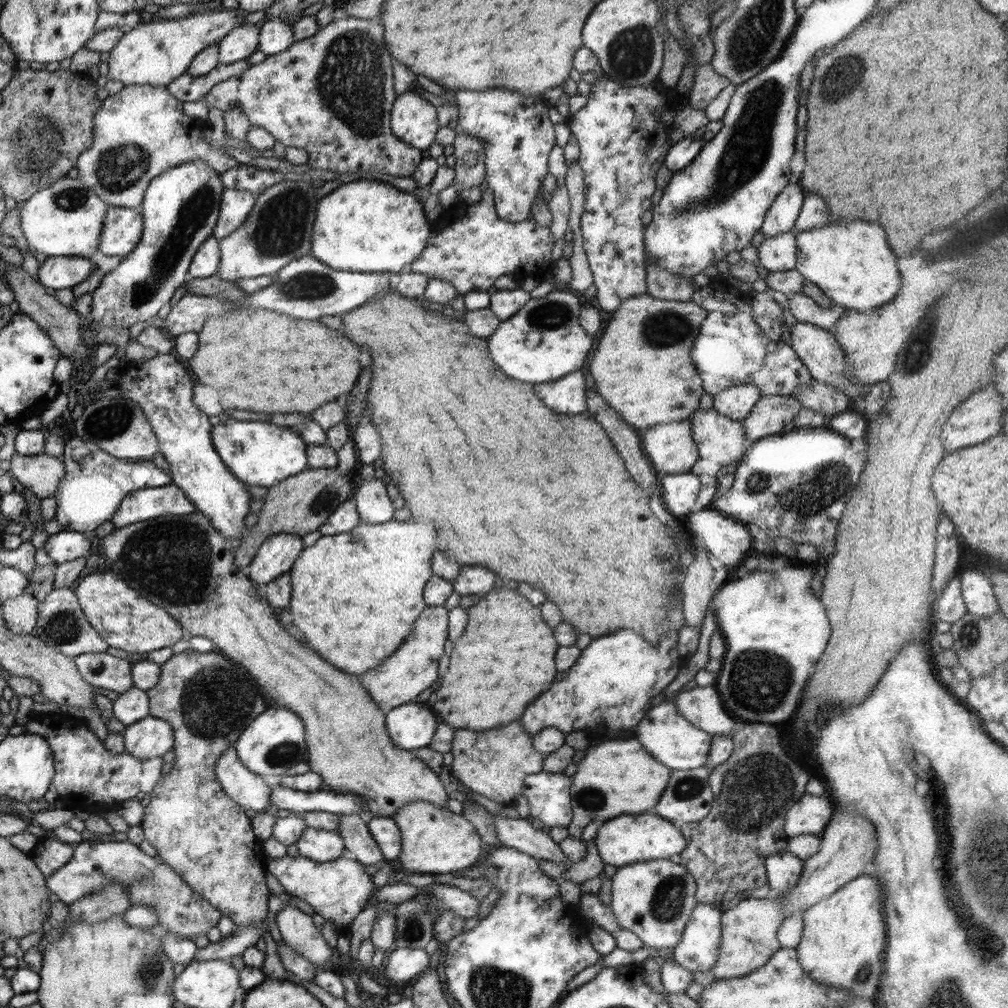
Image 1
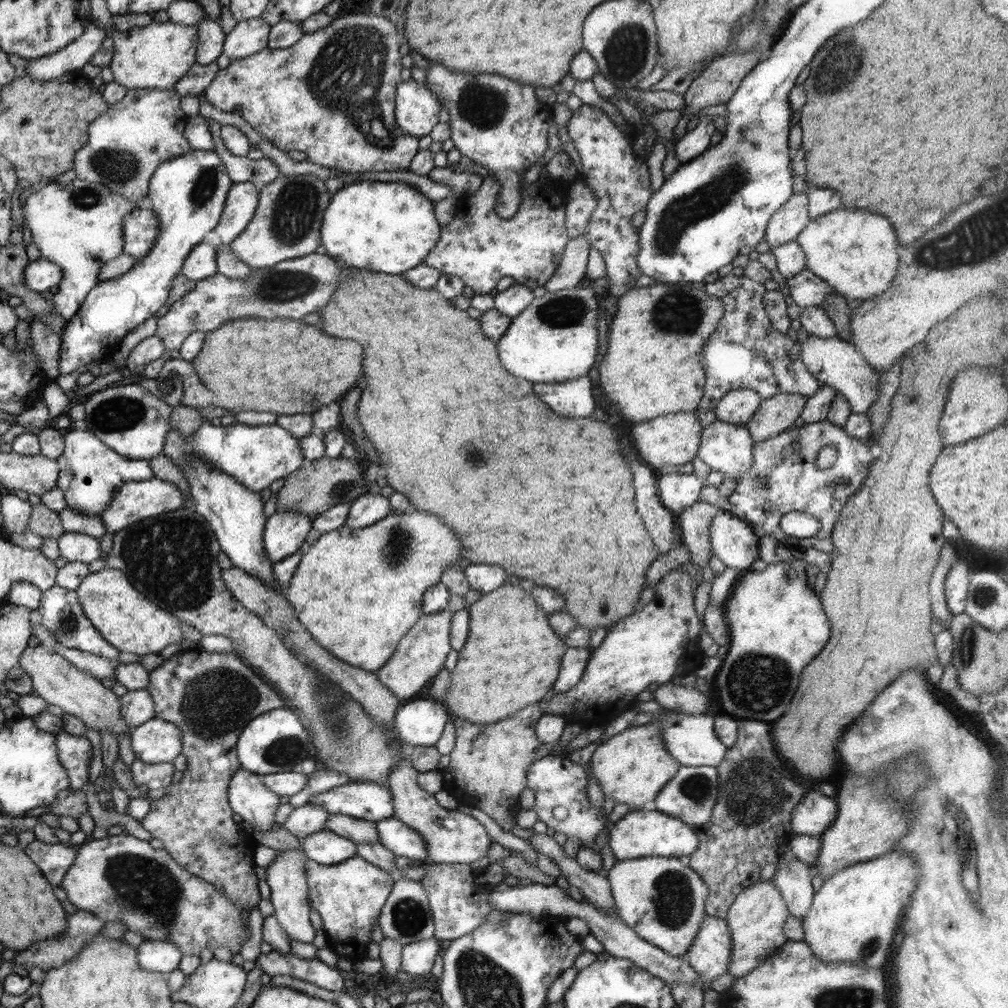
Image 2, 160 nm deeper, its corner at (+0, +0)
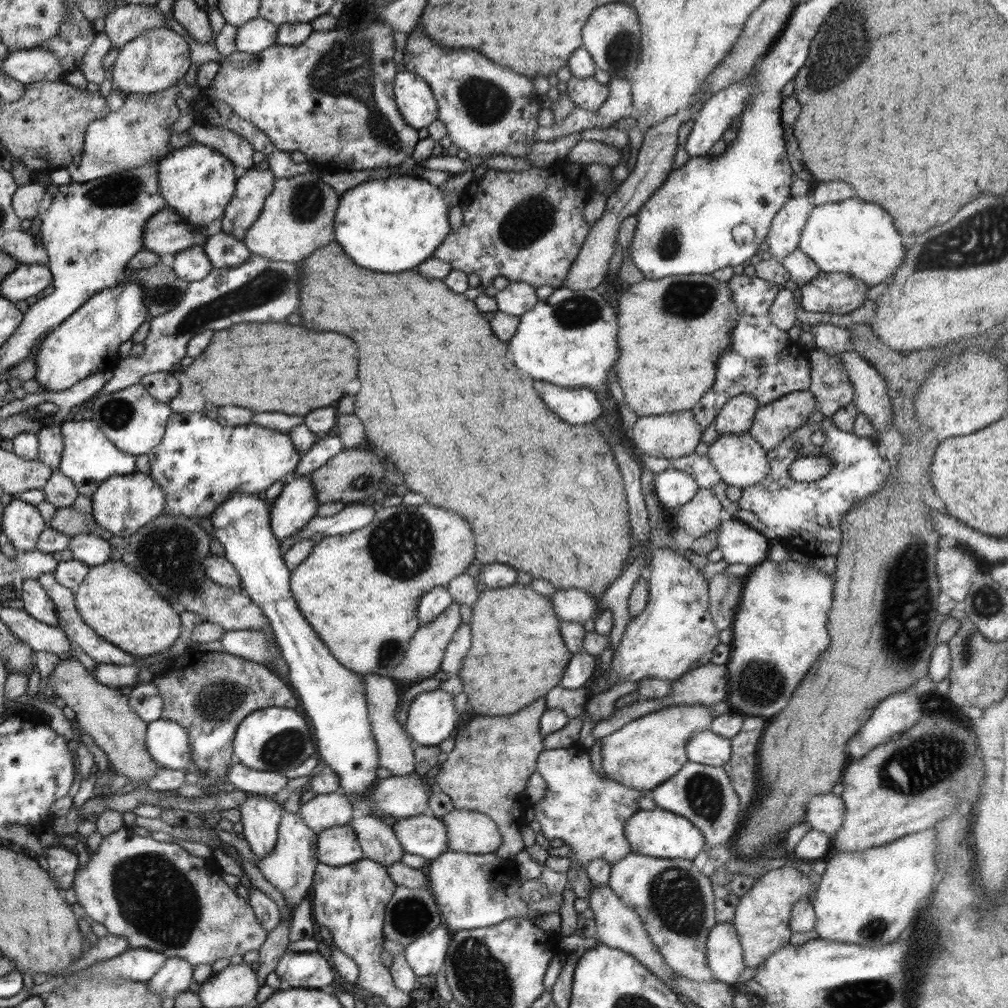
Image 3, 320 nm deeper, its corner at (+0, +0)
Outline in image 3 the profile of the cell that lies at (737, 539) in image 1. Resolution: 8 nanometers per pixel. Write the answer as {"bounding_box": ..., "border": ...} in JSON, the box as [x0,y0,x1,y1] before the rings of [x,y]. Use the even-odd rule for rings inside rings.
{"bounding_box":[716,516,769,568],"border":[[[724,516],[716,532],[717,546],[728,563],[747,564],[750,568],[762,563],[769,553],[769,540],[760,531],[737,518]]]}

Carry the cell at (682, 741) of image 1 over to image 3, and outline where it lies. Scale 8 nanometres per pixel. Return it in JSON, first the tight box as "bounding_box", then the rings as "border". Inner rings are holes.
{"bounding_box":[685,729,732,767],"border":[[[710,729],[695,732],[685,747],[689,761],[723,767],[732,754],[730,739],[714,734]]]}

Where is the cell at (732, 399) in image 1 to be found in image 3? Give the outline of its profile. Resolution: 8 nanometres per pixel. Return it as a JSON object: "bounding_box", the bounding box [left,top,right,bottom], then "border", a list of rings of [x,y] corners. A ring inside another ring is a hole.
{"bounding_box":[714,394,759,435],"border":[[[746,394],[728,400],[714,420],[718,435],[749,433],[759,406],[753,396]]]}

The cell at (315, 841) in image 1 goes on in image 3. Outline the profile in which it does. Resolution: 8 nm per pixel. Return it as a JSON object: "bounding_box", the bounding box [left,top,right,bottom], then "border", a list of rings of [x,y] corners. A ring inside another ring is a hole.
{"bounding_box":[317,826,363,867],"border":[[[352,826],[332,827],[317,833],[319,862],[339,867],[363,858],[363,850]]]}

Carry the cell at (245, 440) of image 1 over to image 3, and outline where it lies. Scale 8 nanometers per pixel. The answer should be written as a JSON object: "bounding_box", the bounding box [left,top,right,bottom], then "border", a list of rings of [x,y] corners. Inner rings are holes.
{"bounding_box":[148,413,301,521],"border":[[[173,413],[165,429],[165,437],[161,445],[148,454],[150,474],[158,485],[162,486],[167,496],[166,508],[163,514],[188,516],[194,521],[210,517],[235,492],[258,495],[272,484],[282,481],[298,467],[301,454],[296,451],[292,440],[286,433],[257,426],[254,423],[243,426],[229,426],[218,421],[210,413]]]}

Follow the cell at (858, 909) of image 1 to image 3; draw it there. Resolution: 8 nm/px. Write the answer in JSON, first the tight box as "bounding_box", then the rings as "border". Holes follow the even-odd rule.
{"bounding_box":[812,829,943,948],"border":[[[926,829],[911,835],[903,836],[894,842],[883,844],[879,847],[868,848],[863,851],[844,851],[841,853],[834,853],[832,856],[828,856],[828,864],[826,870],[821,876],[820,885],[816,890],[816,900],[812,902],[813,910],[816,918],[816,925],[814,925],[813,932],[816,938],[823,938],[830,942],[836,942],[838,944],[858,944],[866,948],[880,948],[884,944],[892,944],[893,940],[902,937],[904,932],[908,932],[908,928],[912,926],[914,920],[918,920],[919,914],[926,908],[926,904],[930,901],[930,895],[934,891],[938,881],[942,881],[943,874],[939,869],[939,862],[937,861],[937,830]]]}

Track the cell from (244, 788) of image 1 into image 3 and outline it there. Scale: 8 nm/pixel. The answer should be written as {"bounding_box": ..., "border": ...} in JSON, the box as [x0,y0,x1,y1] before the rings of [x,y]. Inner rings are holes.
{"bounding_box":[240,794,284,858],"border":[[[253,794],[240,805],[242,837],[248,841],[256,858],[266,858],[277,843],[279,822],[284,812],[277,801]]]}

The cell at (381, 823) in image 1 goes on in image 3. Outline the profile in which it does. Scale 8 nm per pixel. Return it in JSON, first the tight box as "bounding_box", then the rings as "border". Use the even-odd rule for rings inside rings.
{"bounding_box":[392,815,449,860],"border":[[[434,815],[395,819],[392,828],[405,852],[410,854],[432,860],[449,850],[446,825]]]}

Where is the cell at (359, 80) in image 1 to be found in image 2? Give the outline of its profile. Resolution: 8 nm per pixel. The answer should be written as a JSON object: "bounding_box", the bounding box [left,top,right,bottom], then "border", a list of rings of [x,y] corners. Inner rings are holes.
{"bounding_box":[203,14,419,172],"border":[[[350,14],[334,19],[326,28],[316,32],[304,33],[294,46],[283,49],[263,48],[257,54],[242,60],[231,60],[227,68],[220,69],[217,77],[203,90],[208,102],[224,112],[238,112],[252,128],[265,136],[274,146],[287,152],[301,150],[306,154],[306,161],[319,164],[324,168],[335,168],[342,172],[382,172],[382,170],[408,170],[411,160],[419,151],[419,139],[404,132],[395,119],[396,87],[403,80],[400,77],[400,36],[390,18],[366,14]]]}

